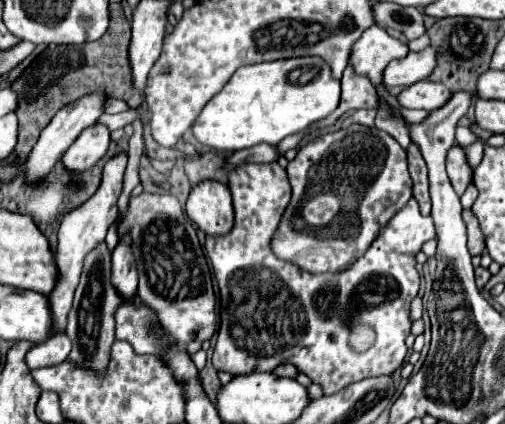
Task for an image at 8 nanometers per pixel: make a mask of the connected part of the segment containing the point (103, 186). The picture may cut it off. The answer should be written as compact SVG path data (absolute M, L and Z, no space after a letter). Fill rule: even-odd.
M120 151L114 157L110 157L106 161L106 165L104 165L102 181L100 181L98 191L88 201L84 201L78 209L72 209L70 213L66 213L62 223L60 223L60 229L58 229L58 249L56 249L56 265L58 265L58 271L60 271L60 279L58 279L56 291L50 293L52 315L56 317L56 325L60 325L60 329L66 327L66 315L70 311L74 289L76 289L78 279L80 279L80 269L82 269L84 253L88 253L88 249L96 247L96 243L106 237L108 227L118 217L116 201L118 201L118 197L122 193L122 181L124 181L126 163L128 163L128 153L126 151Z

